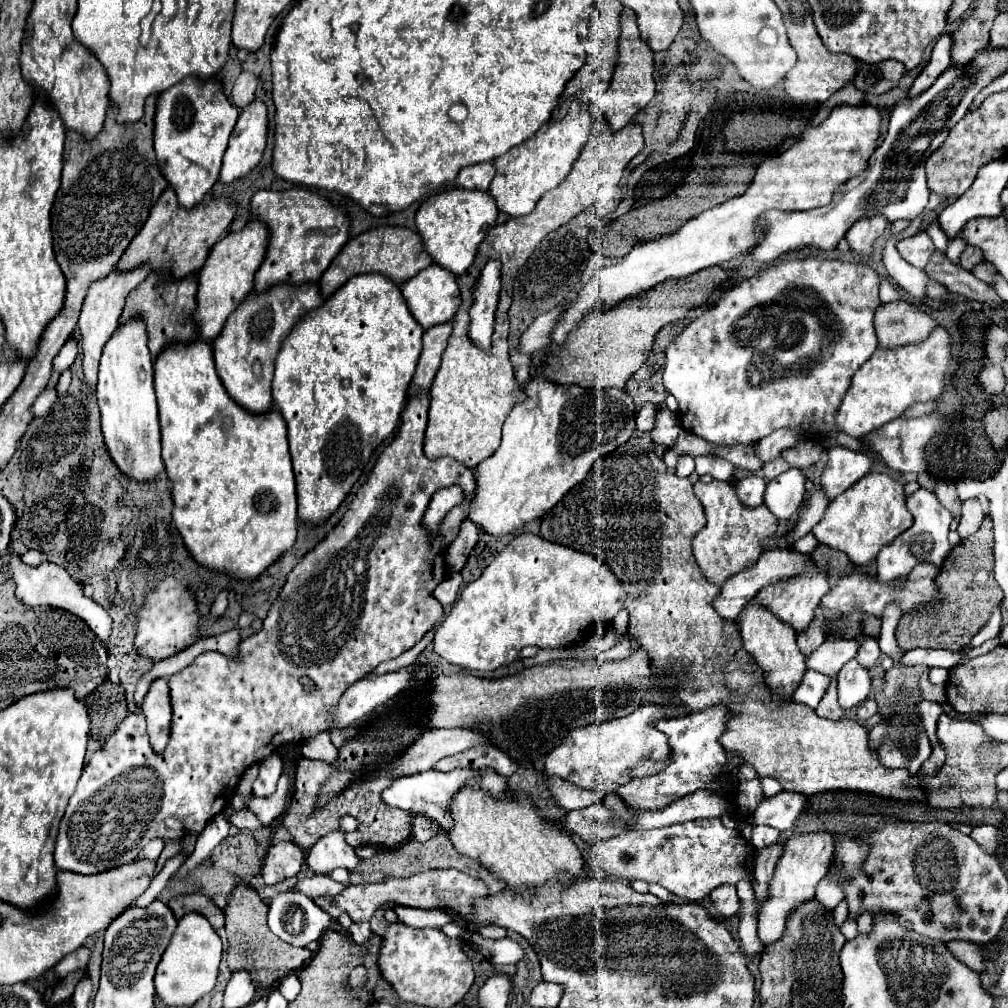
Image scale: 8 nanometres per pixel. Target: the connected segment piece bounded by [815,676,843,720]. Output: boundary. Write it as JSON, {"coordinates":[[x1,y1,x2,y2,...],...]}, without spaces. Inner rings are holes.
{"coordinates":[[831,676,831,684,829,684,823,700,815,708,815,712,817,712,817,716,827,718,827,720,839,720,843,716,843,710,837,704,837,678,835,676]]}

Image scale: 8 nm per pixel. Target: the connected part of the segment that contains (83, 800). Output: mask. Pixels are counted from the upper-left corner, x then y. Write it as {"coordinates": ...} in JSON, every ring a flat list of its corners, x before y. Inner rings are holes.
{"coordinates":[[427,394,423,396,415,396,415,400,409,400,403,414,401,414,401,426,397,436,393,438,393,442,383,450,383,454,377,458,377,464,371,470,369,480,359,488,357,496,353,498,353,504,349,506,349,510,345,512,345,516,341,518,339,526,335,526,335,530,323,540,319,542,313,550,309,550,299,562,297,566,289,572,287,582,277,598,277,602,271,606,265,622,263,622,263,630,259,634,253,634,245,640,241,640,237,656,225,656,221,652,203,652,199,654,193,664,189,664,187,668,183,668,181,672,173,674,169,678,169,688,171,688,171,698,173,698,173,728,171,728,171,740,167,744,167,750,163,750,161,754,155,754,149,742,147,734,147,723,143,714,129,714,123,724,119,724,117,732,107,740,107,744,103,744,87,762,83,776,77,784,75,794,69,800,67,812,59,824,59,834,57,834,57,842,55,842,55,866,59,870,71,870,71,872,79,872,79,874,97,874,121,864,127,864,131,860,137,858,137,854,143,850,143,846,153,840,153,838,163,838,163,840,171,840,171,838,183,838,189,832,203,832,203,828,207,826,207,822,219,814,233,798,235,788,241,780,241,774,245,772,245,768,249,768,251,764,257,764,259,760,263,760,263,756,269,756,271,752,275,752,277,746,285,744,285,742,301,742,307,740,323,730,327,730,327,708,331,708,331,704,337,704,339,696,359,678,363,678,363,674,369,674,377,664,387,662,391,658,401,656,403,652,407,652,409,648,413,648,437,622,441,622,443,618,443,606,441,602,433,596,433,590,447,578,447,562,445,562,445,554,447,548,451,546,451,542,457,538,459,534,459,524,461,520,467,516,471,504,473,504,473,492,475,492,475,474,471,468,463,466,460,462,450,457,441,457,437,460,429,460,423,452,423,432,427,426],[459,484,465,490,465,502,457,504,453,510,447,512,439,534,431,534,431,530,427,530,423,526,423,516,427,512,427,506,433,498,433,494,439,488,445,486,455,486],[299,676,309,676,315,684,317,690,315,692,305,692,299,686]]}

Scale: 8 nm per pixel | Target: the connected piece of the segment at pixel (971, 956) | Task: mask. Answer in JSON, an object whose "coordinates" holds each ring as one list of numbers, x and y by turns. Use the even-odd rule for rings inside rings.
{"coordinates":[[953,940,947,944,947,950,965,966,969,966,971,970,981,970,983,968,983,956,979,952,979,948,973,942,965,942,965,940]]}

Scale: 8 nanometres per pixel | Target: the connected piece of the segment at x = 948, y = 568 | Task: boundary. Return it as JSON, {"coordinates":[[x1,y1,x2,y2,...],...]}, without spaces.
{"coordinates":[[985,516,981,528,973,536,969,536,967,540,961,540,949,552,947,560,943,562,943,566,939,570,939,576,935,578,939,598,933,604,925,604,923,608,913,610,913,612,909,612,909,616,903,616,899,620,899,626,897,626,897,632,895,632,899,648,903,652,909,652,909,650,915,650,915,648,943,648,943,650,961,650,961,648,965,648,969,644,969,640,987,624,987,620,991,616,991,610,1003,600,1003,590,993,580,994,564,993,528,991,528,991,518]]}

